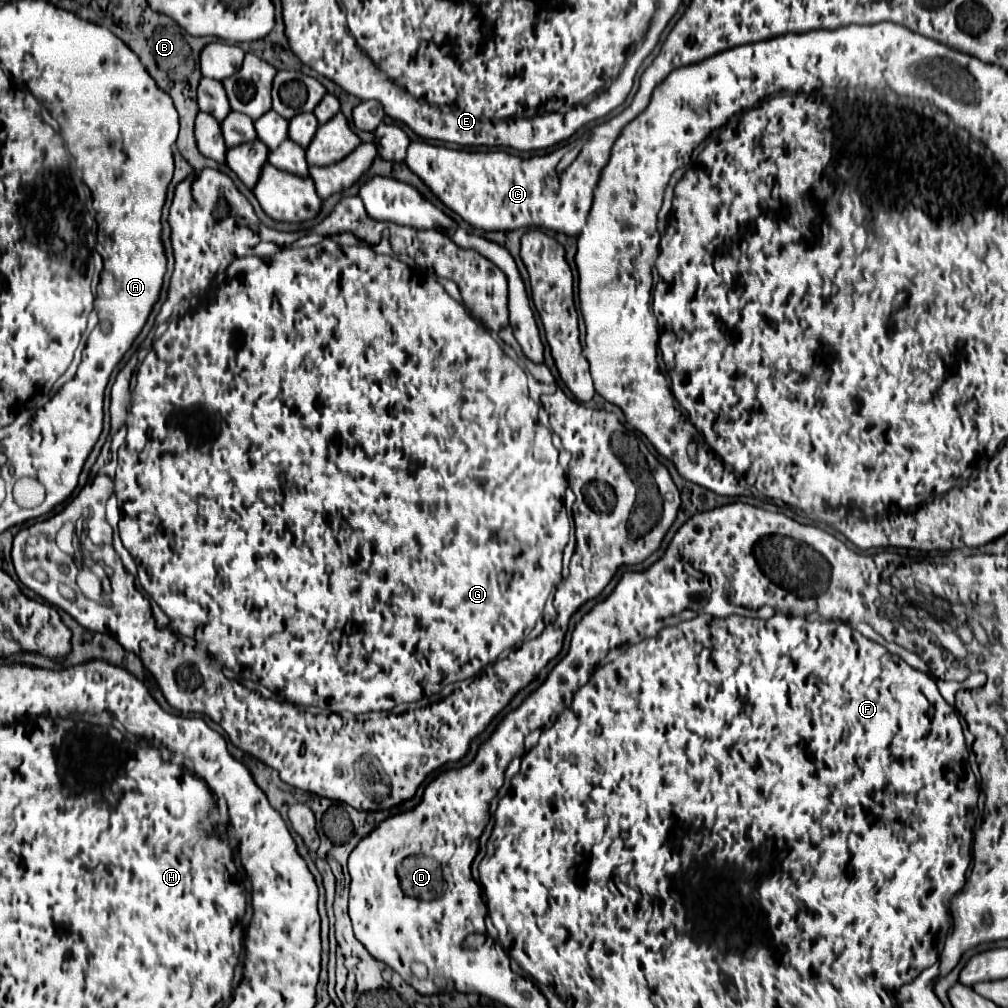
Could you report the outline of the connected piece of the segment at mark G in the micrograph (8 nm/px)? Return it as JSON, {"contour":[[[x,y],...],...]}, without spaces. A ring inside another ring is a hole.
{"contour":[[[203,169],[203,171],[195,171],[195,173],[191,173],[191,175],[189,175],[189,177],[187,177],[187,179],[185,179],[185,181],[181,181],[181,183],[179,183],[179,185],[177,185],[177,189],[175,189],[175,197],[173,197],[173,203],[171,203],[171,209],[169,209],[169,219],[167,219],[167,221],[169,221],[169,225],[171,225],[171,245],[173,245],[173,255],[175,255],[175,271],[173,271],[173,277],[171,277],[171,285],[169,285],[169,295],[167,295],[167,301],[165,301],[165,303],[163,303],[163,311],[171,311],[171,305],[177,305],[177,303],[179,303],[179,301],[181,301],[181,299],[183,299],[183,295],[187,295],[187,289],[193,289],[193,285],[195,285],[195,283],[197,283],[197,273],[217,273],[217,271],[221,271],[221,267],[227,267],[227,265],[229,265],[229,267],[227,267],[227,269],[225,269],[225,271],[223,271],[223,273],[217,273],[217,275],[213,275],[213,277],[211,277],[211,281],[209,281],[209,285],[207,285],[207,287],[205,287],[205,289],[201,289],[201,291],[193,291],[193,297],[189,297],[189,299],[187,299],[187,301],[183,301],[183,303],[187,303],[187,305],[181,305],[181,307],[179,307],[179,309],[177,309],[177,313],[175,313],[175,315],[173,315],[173,317],[171,317],[171,323],[169,323],[169,327],[167,327],[167,331],[165,331],[165,333],[163,333],[163,335],[161,335],[161,337],[159,337],[159,339],[157,339],[157,341],[153,341],[153,347],[151,347],[151,351],[149,351],[149,355],[147,355],[147,357],[145,357],[145,361],[143,361],[143,363],[141,363],[141,367],[139,367],[139,371],[137,371],[137,385],[135,385],[135,389],[133,389],[133,393],[131,393],[131,411],[129,411],[129,415],[127,415],[127,421],[125,421],[125,423],[127,423],[127,427],[126,427],[126,426],[125,426],[125,425],[123,425],[123,426],[122,426],[122,427],[121,427],[121,428],[120,428],[120,429],[119,429],[119,430],[118,430],[118,432],[117,432],[117,433],[116,433],[116,434],[115,434],[115,435],[113,435],[113,436],[112,436],[112,437],[126,437],[126,434],[127,434],[127,439],[125,439],[125,443],[123,443],[123,445],[121,445],[121,443],[120,443],[120,442],[119,442],[119,441],[118,441],[118,440],[119,440],[119,439],[116,439],[116,440],[115,440],[115,441],[114,441],[114,442],[112,442],[112,445],[111,445],[111,451],[112,451],[112,461],[115,461],[115,462],[114,462],[114,463],[115,463],[115,464],[112,464],[112,467],[109,467],[109,465],[106,465],[106,466],[105,466],[105,467],[103,467],[103,468],[102,468],[102,470],[101,470],[101,471],[102,471],[102,472],[104,472],[104,473],[105,473],[105,474],[107,474],[107,475],[105,475],[105,474],[99,474],[99,475],[97,475],[97,476],[95,476],[95,477],[94,477],[94,478],[92,478],[92,479],[91,479],[91,480],[89,480],[89,481],[88,481],[88,483],[87,483],[87,484],[86,484],[86,485],[85,485],[85,486],[84,486],[84,487],[83,487],[83,488],[82,488],[82,490],[81,490],[81,491],[80,491],[80,493],[86,493],[86,504],[87,504],[87,498],[88,498],[88,505],[89,505],[89,509],[90,509],[90,515],[91,515],[91,541],[93,541],[93,545],[97,545],[97,547],[101,547],[101,549],[99,549],[99,551],[101,551],[101,553],[103,553],[103,561],[105,561],[105,567],[107,567],[107,571],[109,571],[109,581],[111,581],[111,593],[109,593],[109,595],[107,595],[107,597],[109,597],[109,599],[111,599],[111,601],[113,601],[113,607],[103,607],[103,605],[101,605],[101,603],[95,603],[95,601],[91,601],[91,599],[87,599],[87,597],[85,597],[85,595],[83,595],[83,593],[81,593],[81,591],[79,591],[79,587],[77,587],[77,583],[75,583],[75,575],[77,575],[77,565],[75,565],[75,563],[73,563],[73,561],[71,561],[71,557],[69,557],[69,555],[65,555],[65,553],[63,553],[63,551],[61,551],[61,549],[59,549],[59,547],[55,547],[55,539],[53,539],[53,537],[55,537],[55,517],[51,517],[51,519],[47,519],[47,521],[41,521],[41,523],[35,523],[35,525],[31,525],[31,527],[27,527],[27,529],[21,529],[21,531],[19,531],[19,533],[17,533],[17,535],[15,535],[15,539],[13,539],[13,551],[11,551],[11,559],[13,559],[13,565],[15,565],[15,571],[17,571],[17,577],[19,577],[19,581],[21,581],[21,583],[23,583],[23,585],[25,585],[25,587],[29,587],[29,589],[31,589],[31,591],[35,591],[35,593],[37,593],[37,595],[41,595],[41,597],[43,597],[43,599],[45,599],[45,601],[47,601],[47,603],[51,603],[51,605],[55,605],[55,607],[59,607],[59,609],[63,609],[63,611],[65,611],[65,613],[69,613],[69,615],[71,615],[71,617],[73,617],[73,619],[77,619],[77,623],[81,623],[81,625],[83,625],[83,627],[85,627],[85,629],[89,629],[89,631],[101,631],[101,633],[109,633],[109,635],[113,635],[113,637],[115,637],[115,639],[117,639],[117,641],[121,641],[121,647],[125,647],[125,649],[127,649],[127,651],[133,651],[133,653],[135,653],[135,655],[137,655],[137,657],[139,657],[139,659],[141,659],[141,661],[143,661],[143,665],[145,665],[145,667],[147,667],[147,669],[149,669],[149,671],[151,671],[151,675],[153,675],[153,677],[155,677],[155,681],[157,681],[157,685],[159,685],[159,687],[161,687],[161,691],[163,691],[163,695],[165,695],[165,699],[167,699],[167,701],[169,701],[169,705],[171,705],[171,707],[173,707],[173,709],[177,709],[177,711],[189,711],[189,713],[201,713],[201,715],[207,715],[207,717],[211,717],[211,719],[213,719],[213,721],[215,721],[215,723],[219,723],[219,725],[221,725],[221,727],[223,727],[223,729],[225,729],[225,731],[227,731],[227,735],[229,735],[229,741],[231,741],[231,743],[233,743],[233,745],[235,745],[235,747],[239,747],[239,749],[241,749],[241,751],[245,751],[245,753],[249,753],[249,755],[253,755],[253,757],[257,757],[257,759],[259,759],[259,761],[263,761],[263,763],[265,763],[265,765],[267,765],[267,767],[271,767],[271,769],[275,769],[275,771],[277,771],[277,773],[279,773],[279,777],[281,777],[281,781],[285,781],[285,783],[287,783],[287,785],[291,785],[291,787],[297,787],[297,789],[301,789],[301,791],[309,791],[309,793],[315,793],[315,795],[319,795],[319,797],[327,797],[327,799],[337,799],[337,801],[343,801],[343,803],[347,803],[347,805],[351,805],[351,807],[355,807],[355,809],[361,809],[361,811],[381,811],[381,809],[391,809],[391,807],[397,807],[397,805],[401,805],[401,803],[403,803],[403,801],[409,801],[409,799],[413,799],[413,797],[415,797],[415,793],[417,793],[417,789],[419,789],[419,785],[421,785],[421,783],[423,783],[423,781],[425,781],[425,779],[427,779],[427,775],[429,775],[429,773],[433,773],[433,771],[435,771],[435,769],[439,769],[439,767],[443,767],[443,765],[445,765],[445,763],[457,763],[457,761],[459,761],[459,759],[461,759],[461,757],[465,757],[465,753],[467,753],[467,751],[469,751],[469,745],[471,745],[471,741],[473,741],[473,739],[475,739],[475,737],[479,737],[479,735],[481,735],[481,733],[483,733],[483,731],[485,731],[485,729],[487,729],[487,725],[489,725],[489,723],[491,723],[491,721],[493,721],[493,719],[495,719],[495,717],[497,717],[497,715],[499,715],[499,713],[501,713],[501,711],[503,711],[503,709],[505,709],[505,707],[507,707],[507,705],[509,705],[509,701],[511,701],[511,699],[513,699],[513,695],[517,695],[517,691],[519,691],[519,689],[525,689],[525,687],[527,687],[527,685],[529,685],[529,683],[531,683],[531,681],[535,681],[535,679],[537,679],[537,677],[539,677],[539,671],[541,671],[541,669],[543,669],[543,667],[545,667],[545,665],[547,665],[547,661],[549,661],[549,659],[553,659],[553,657],[555,657],[555,655],[559,655],[559,653],[561,653],[561,647],[563,647],[563,637],[565,637],[565,633],[567,633],[567,627],[569,627],[569,619],[571,619],[571,617],[573,617],[573,613],[575,613],[575,611],[577,611],[577,609],[579,609],[579,607],[581,607],[581,605],[583,605],[583,603],[587,603],[587,601],[591,601],[591,599],[595,599],[595,597],[597,597],[597,595],[601,595],[601,591],[603,591],[603,589],[605,589],[605,587],[607,587],[607,585],[609,585],[609,581],[611,581],[611,579],[613,579],[613,575],[615,575],[615,571],[617,571],[617,569],[619,569],[619,567],[623,567],[623,565],[639,565],[639,563],[643,563],[643,561],[645,561],[645,559],[647,559],[647,557],[649,557],[649,555],[653,555],[653,553],[655,553],[655,551],[657,551],[657,549],[659,549],[659,545],[661,545],[661,541],[663,541],[663,537],[665,537],[665,533],[667,533],[667,531],[669,531],[669,527],[671,527],[671,525],[673,525],[673,521],[675,521],[675,519],[677,519],[677,511],[679,511],[679,505],[681,505],[681,499],[679,499],[679,491],[677,491],[677,487],[675,487],[675,483],[673,483],[673,481],[671,481],[671,475],[669,475],[669,471],[667,471],[667,469],[665,469],[665,465],[661,465],[661,463],[659,463],[659,461],[657,461],[657,459],[655,459],[655,457],[653,457],[653,455],[649,455],[649,451],[645,451],[645,449],[643,449],[643,445],[641,445],[641,437],[639,437],[639,435],[637,435],[637,433],[633,433],[633,431],[629,431],[629,429],[625,429],[625,427],[623,427],[623,425],[621,425],[621,423],[619,423],[619,421],[617,421],[617,419],[615,419],[615,417],[613,417],[613,415],[609,415],[609,413],[605,413],[605,411],[599,411],[599,409],[589,409],[589,407],[585,407],[585,405],[581,405],[581,403],[577,403],[577,401],[573,401],[573,399],[567,399],[567,397],[565,397],[565,395],[563,395],[563,393],[561,393],[561,391],[559,391],[559,393],[553,393],[553,395],[543,395],[543,397],[541,397],[541,403],[543,403],[543,407],[545,407],[545,411],[547,411],[547,415],[549,415],[549,425],[551,425],[551,429],[553,429],[553,431],[555,431],[555,433],[557,433],[557,434],[555,434],[555,433],[554,433],[554,432],[553,432],[553,431],[552,431],[552,442],[553,442],[553,443],[551,443],[551,431],[549,431],[549,429],[547,429],[547,427],[543,427],[543,425],[541,425],[541,421],[539,421],[539,417],[537,417],[537,411],[539,411],[539,407],[537,407],[537,403],[535,403],[535,401],[533,401],[533,399],[531,399],[531,397],[529,397],[529,391],[527,391],[527,379],[525,379],[525,377],[527,377],[527,375],[525,375],[525,371],[523,371],[523,369],[521,369],[521,367],[519,367],[519,365],[517,365],[517,363],[515,363],[515,361],[513,361],[513,359],[511,359],[511,357],[507,357],[507,355],[505,355],[505,353],[503,353],[503,349],[501,349],[501,347],[499,347],[499,343],[497,343],[497,341],[495,341],[495,339],[493,339],[493,337],[491,337],[491,335],[489,335],[489,331],[487,331],[487,329],[485,329],[485,333],[483,333],[483,325],[481,325],[481,323],[485,323],[485,325],[487,325],[487,327],[489,327],[489,329],[491,329],[491,331],[495,331],[495,333],[497,333],[497,335],[499,335],[499,339],[501,339],[501,341],[505,341],[505,343],[509,343],[509,345],[515,345],[515,337],[513,337],[513,329],[511,329],[511,325],[509,325],[509,323],[507,323],[507,319],[509,319],[509,313],[507,313],[507,279],[505,279],[505,275],[503,275],[503,271],[501,271],[501,269],[497,269],[497,267],[495,267],[495,265],[493,265],[493,263],[489,263],[489,259],[485,259],[485,257],[483,257],[483,255],[479,255],[479,253],[477,253],[477,251],[471,251],[471,249],[461,249],[461,247],[457,247],[457,245],[455,245],[455,243],[453,243],[453,241],[451,241],[451,239],[449,239],[449,237],[445,237],[445,235],[443,235],[443,233],[439,233],[439,231],[415,231],[415,229],[411,229],[411,227],[399,227],[399,225],[393,225],[393,223],[379,223],[379,221],[375,221],[375,219],[371,219],[371,217],[369,217],[369,215],[367,215],[367,213],[365,213],[365,207],[363,207],[363,203],[361,203],[361,199],[359,199],[359,197],[343,197],[343,199],[341,199],[341,201],[339,201],[339,203],[337,203],[337,205],[335,205],[335,207],[333,207],[333,211],[331,211],[331,213],[329,213],[329,215],[327,215],[327,217],[325,217],[325,219],[323,219],[323,221],[321,221],[321,223],[319,223],[319,225],[315,225],[315,227],[313,227],[313,231],[315,231],[315,233],[319,233],[319,235],[323,235],[323,237],[325,237],[325,241],[321,241],[321,243],[317,243],[317,245],[313,245],[313,247],[303,247],[303,249],[297,249],[297,247],[283,247],[283,251],[277,251],[277,253],[273,253],[273,255],[269,255],[269,257],[257,257],[257,255],[253,255],[253,247],[255,247],[255,245],[257,245],[257,243],[259,243],[259,241],[261,241],[261,239],[259,239],[259,231],[261,231],[261,223],[259,223],[259,219],[257,219],[257,215],[255,215],[255,211],[253,211],[253,207],[251,207],[251,203],[249,203],[249,201],[247,201],[247,199],[245,199],[245,197],[243,197],[243,195],[241,195],[241,193],[239,193],[239,191],[237,191],[237,187],[235,187],[235,183],[233,183],[233,181],[231,181],[231,177],[227,177],[227,175],[225,175],[225,173],[221,173],[221,171],[217,171],[217,169]],[[383,229],[387,229],[387,231],[389,231],[389,235],[391,235],[391,247],[393,247],[393,253],[395,253],[395,255],[399,255],[399,253],[407,253],[407,255],[409,255],[409,257],[413,257],[413,259],[415,259],[415,261],[417,261],[417,265],[421,265],[421,267],[429,267],[429,269],[431,269],[431,271],[435,271],[435,273],[437,273],[437,275],[439,275],[439,277],[445,277],[445,279],[451,279],[451,281],[453,281],[453,283],[455,283],[455,285],[457,285],[457,287],[459,287],[459,291],[461,291],[461,297],[463,297],[463,303],[465,303],[465,307],[467,307],[467,309],[469,309],[469,311],[471,311],[471,313],[473,313],[473,317],[477,317],[477,319],[481,319],[481,323],[479,323],[479,321],[477,321],[477,319],[473,319],[473,317],[471,317],[471,315],[469,315],[469,313],[465,313],[465,307],[463,307],[463,305],[461,305],[461,303],[457,303],[457,301],[455,301],[455,299],[453,299],[453,297],[449,297],[449,293],[447,293],[447,291],[445,291],[445,289],[443,289],[443,285],[441,285],[441,283],[439,283],[439,281],[437,281],[437,279],[435,279],[435,275],[431,275],[431,273],[429,273],[429,271],[427,271],[427,269],[421,269],[421,267],[417,267],[417,265],[407,265],[407,263],[403,263],[403,261],[399,261],[399,259],[395,259],[395,257],[387,257],[387,255],[379,255],[379,253],[373,253],[373,251],[371,251],[371,249],[369,249],[369,247],[365,247],[365,245],[353,245],[353,247],[349,247],[349,245],[339,245],[339,243],[337,243],[337,242],[336,242],[336,241],[334,241],[334,240],[333,240],[333,239],[332,239],[332,238],[328,238],[328,239],[327,239],[327,237],[329,237],[329,235],[337,235],[337,233],[345,233],[345,231],[347,231],[347,233],[353,233],[353,235],[355,235],[355,237],[357,237],[357,239],[359,239],[359,241],[365,241],[365,243],[369,243],[369,245],[373,245],[373,243],[377,243],[377,241],[379,241],[379,239],[381,239],[381,231],[383,231]],[[118,449],[119,449],[119,467],[117,467],[117,475],[115,475],[115,494],[114,494],[114,493],[113,493],[113,492],[114,492],[114,482],[113,482],[113,479],[112,479],[112,478],[114,478],[114,474],[115,474],[115,471],[114,471],[114,470],[115,470],[115,467],[116,467],[116,466],[114,466],[114,465],[116,465],[116,464],[117,464],[117,451],[118,451]],[[135,584],[136,584],[136,587],[137,587],[137,588],[138,588],[138,590],[139,590],[139,591],[141,591],[141,592],[142,592],[142,593],[144,593],[144,594],[145,594],[145,595],[149,595],[149,597],[151,597],[151,599],[153,599],[153,609],[152,609],[152,613],[151,613],[151,605],[149,605],[149,601],[147,601],[147,599],[145,599],[145,597],[143,597],[143,595],[141,595],[141,593],[139,593],[139,591],[137,591],[137,589],[135,589]],[[555,585],[557,585],[557,593],[555,593],[555,609],[557,609],[557,621],[555,621],[555,623],[557,623],[557,627],[555,627],[555,629],[545,629],[545,627],[546,627],[546,625],[545,625],[545,623],[544,623],[544,621],[538,621],[538,622],[537,622],[537,619],[539,619],[539,617],[541,617],[541,613],[543,613],[543,605],[545,605],[545,601],[547,601],[547,597],[549,597],[549,593],[551,593],[551,591],[553,591],[553,589],[555,589]],[[65,589],[71,589],[71,591],[73,591],[73,597],[71,597],[71,599],[67,599],[67,597],[65,597]],[[170,619],[171,619],[171,627],[173,627],[173,629],[175,629],[175,631],[177,631],[177,633],[181,633],[181,635],[183,635],[183,637],[191,637],[191,639],[193,639],[193,641],[195,641],[195,643],[191,643],[191,641],[183,641],[183,639],[179,639],[179,637],[177,637],[177,635],[173,635],[173,631],[169,631],[169,627],[167,627],[167,629],[163,629],[163,631],[159,631],[159,629],[161,629],[161,628],[163,628],[163,627],[165,627],[165,626],[167,626],[167,625],[168,625],[168,624],[169,624],[169,623],[170,623]],[[529,633],[530,633],[530,637],[531,637],[531,638],[536,638],[536,637],[537,637],[537,639],[533,639],[533,641],[525,641],[525,637],[527,637],[527,635],[529,635]],[[195,645],[199,645],[199,647],[203,647],[203,649],[205,649],[205,651],[207,651],[207,653],[209,653],[209,655],[213,655],[213,657],[215,657],[215,659],[211,659],[211,657],[207,657],[207,655],[205,655],[205,651],[197,651],[197,647],[195,647]],[[221,665],[225,665],[225,667],[229,667],[229,669],[231,669],[231,671],[235,671],[235,673],[237,673],[237,675],[241,675],[241,677],[243,677],[243,679],[249,679],[249,681],[255,681],[255,683],[259,683],[259,685],[263,685],[263,687],[267,687],[267,689],[269,689],[269,691],[273,691],[273,693],[275,693],[275,695],[279,695],[279,697],[283,697],[283,701],[275,701],[275,699],[265,699],[265,697],[261,697],[261,693],[259,693],[259,691],[255,691],[255,689],[247,689],[247,687],[245,687],[245,685],[241,685],[241,683],[237,683],[237,681],[231,681],[231,679],[227,679],[227,677],[225,677],[225,675],[223,675],[223,673],[221,673]],[[463,679],[469,679],[469,687],[453,687],[453,689],[451,689],[451,691],[447,691],[447,695],[445,695],[445,697],[443,697],[443,699],[441,699],[441,696],[440,696],[440,695],[437,695],[437,698],[436,698],[436,696],[432,696],[432,697],[431,697],[431,695],[435,695],[435,693],[441,693],[441,689],[443,689],[443,687],[445,687],[445,685],[451,685],[451,683],[457,683],[457,681],[463,681]],[[299,705],[313,705],[313,707],[319,707],[319,709],[327,709],[327,711],[331,711],[331,713],[319,713],[319,715],[311,715],[311,713],[309,713],[309,712],[307,712],[307,711],[302,711],[302,710],[301,710],[301,709],[300,709],[300,708],[299,708]]]}

